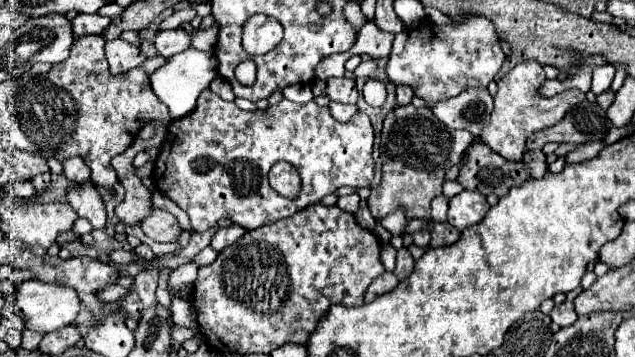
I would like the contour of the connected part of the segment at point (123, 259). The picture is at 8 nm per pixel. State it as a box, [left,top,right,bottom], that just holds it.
[109,250,138,264]

